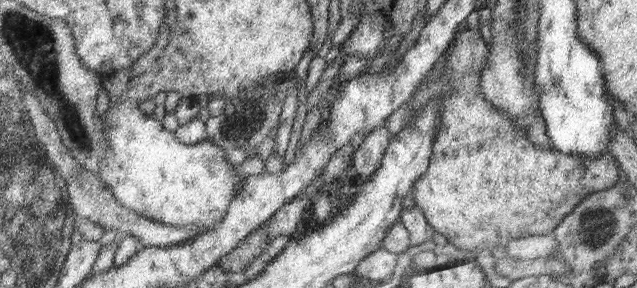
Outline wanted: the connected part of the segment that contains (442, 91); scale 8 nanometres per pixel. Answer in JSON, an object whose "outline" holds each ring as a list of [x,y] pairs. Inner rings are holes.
{"outline":[[[468,28],[466,31],[462,31],[458,34],[450,50],[447,52],[447,60],[439,77],[436,81],[428,81],[419,87],[413,96],[414,100],[412,100],[412,104],[410,104],[408,113],[406,113],[404,119],[405,128],[405,126],[410,126],[414,116],[418,117],[418,115],[420,115],[420,111],[428,105],[430,99],[442,99],[442,97],[444,97],[444,101],[440,104],[440,117],[442,117],[442,119],[440,119],[440,124],[438,124],[438,132],[436,132],[436,140],[434,140],[434,150],[430,168],[428,172],[414,184],[412,192],[415,205],[422,209],[422,212],[426,215],[427,221],[435,228],[435,232],[443,235],[449,243],[454,245],[454,247],[460,251],[480,252],[488,249],[494,252],[497,247],[508,247],[510,240],[514,241],[522,238],[545,236],[554,233],[566,216],[578,207],[578,204],[580,204],[589,194],[608,190],[609,188],[616,186],[618,180],[620,180],[618,160],[614,159],[614,157],[609,154],[608,150],[607,152],[600,154],[600,157],[596,157],[596,159],[588,159],[588,157],[564,154],[552,145],[548,146],[548,149],[538,149],[538,147],[534,147],[534,144],[526,138],[527,131],[520,128],[520,125],[518,125],[516,121],[510,121],[498,107],[494,107],[492,102],[486,99],[486,94],[481,87],[481,76],[489,57],[490,47],[491,45],[486,42],[486,40],[482,38],[482,34],[478,32],[478,28]]]}

